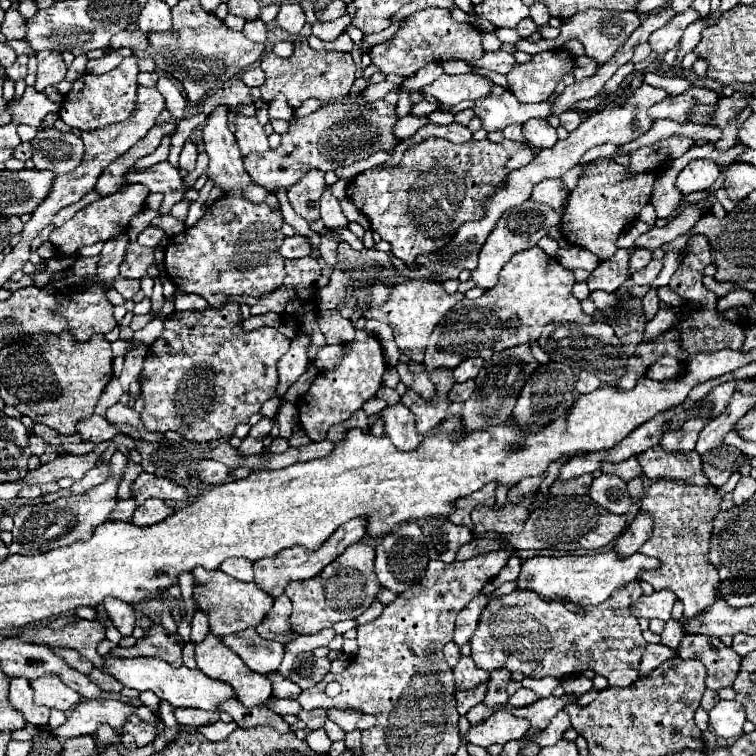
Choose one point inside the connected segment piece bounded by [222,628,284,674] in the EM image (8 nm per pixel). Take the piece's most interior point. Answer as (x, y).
(263, 656)

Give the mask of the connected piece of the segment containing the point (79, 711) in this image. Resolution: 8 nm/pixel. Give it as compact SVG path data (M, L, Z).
M98 698L98 700L80 700L72 710L68 722L56 730L48 726L34 726L38 732L50 732L50 736L58 736L62 740L74 738L80 734L94 734L100 724L108 724L114 730L120 730L120 724L126 720L128 714L134 712L134 706L122 704L112 698Z

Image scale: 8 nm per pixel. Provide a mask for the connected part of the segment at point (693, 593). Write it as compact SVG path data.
M662 478L646 488L638 506L638 512L650 514L654 522L652 534L646 544L642 544L640 552L660 560L658 570L642 572L642 580L650 582L654 590L670 588L686 606L686 618L698 616L702 608L716 602L716 586L720 584L720 578L718 570L708 560L710 536L714 528L712 522L714 516L720 512L720 498L716 496L716 492L718 490L710 484L692 486Z

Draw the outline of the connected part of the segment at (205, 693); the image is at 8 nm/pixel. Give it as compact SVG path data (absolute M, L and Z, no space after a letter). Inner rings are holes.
M112 654L102 656L104 658L104 672L112 676L114 680L122 682L126 688L136 688L136 690L150 690L154 692L160 700L170 702L174 708L200 708L200 710L212 710L218 712L218 704L234 698L234 690L230 684L208 678L202 670L188 670L186 666L174 668L166 664L164 660L158 658L118 658Z

